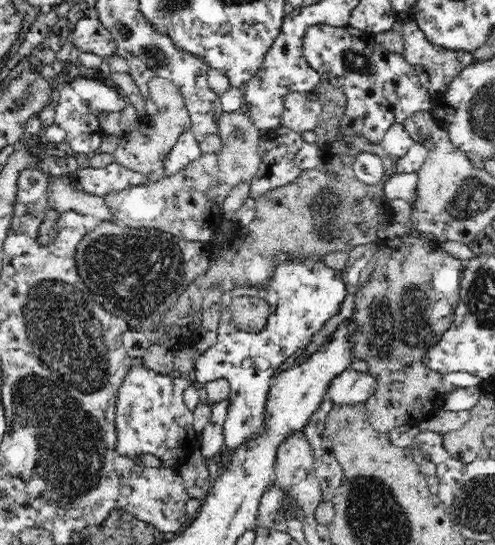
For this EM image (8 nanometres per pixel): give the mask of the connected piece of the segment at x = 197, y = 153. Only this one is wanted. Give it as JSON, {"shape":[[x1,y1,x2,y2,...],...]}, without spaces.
{"shape":[[189,130,182,132,164,160,164,176,173,176,189,162,201,156,201,147,195,135]]}

